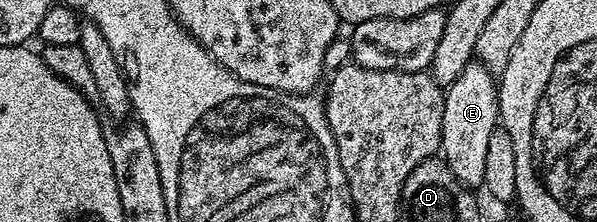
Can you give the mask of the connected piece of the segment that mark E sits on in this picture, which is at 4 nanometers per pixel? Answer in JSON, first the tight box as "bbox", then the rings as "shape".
{"bbox":[440,59,499,187],"shape":[[[474,59],[467,67],[463,67],[463,75],[455,79],[445,90],[443,103],[443,131],[441,132],[440,156],[449,164],[455,179],[466,187],[483,186],[484,161],[487,160],[487,147],[491,143],[491,131],[499,127],[499,85],[494,74],[490,73],[486,65]]]}

